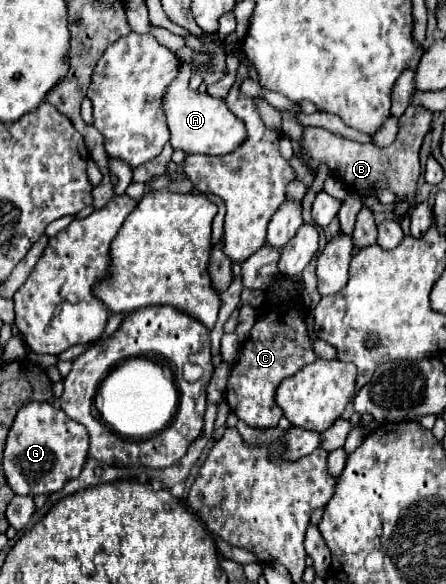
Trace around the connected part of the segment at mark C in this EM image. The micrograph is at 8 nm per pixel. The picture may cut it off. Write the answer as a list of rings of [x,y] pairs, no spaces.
[[[303,284],[291,292],[275,294],[275,298],[263,304],[263,314],[255,322],[249,338],[241,346],[239,360],[233,364],[225,400],[233,414],[239,416],[247,426],[253,428],[273,428],[283,416],[275,402],[275,390],[281,380],[299,372],[307,364],[317,360],[313,342],[307,334],[305,324],[305,304],[303,304]]]

